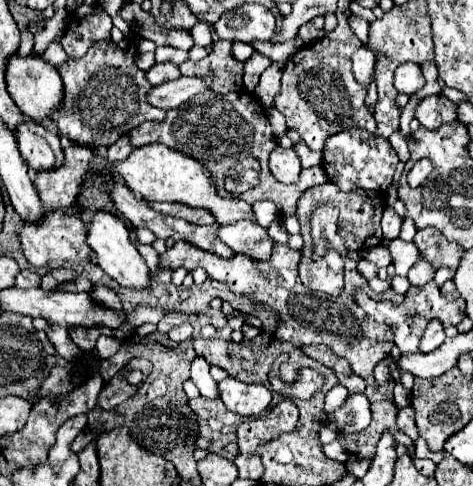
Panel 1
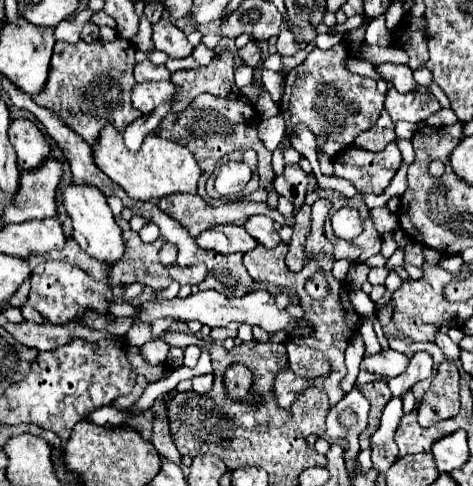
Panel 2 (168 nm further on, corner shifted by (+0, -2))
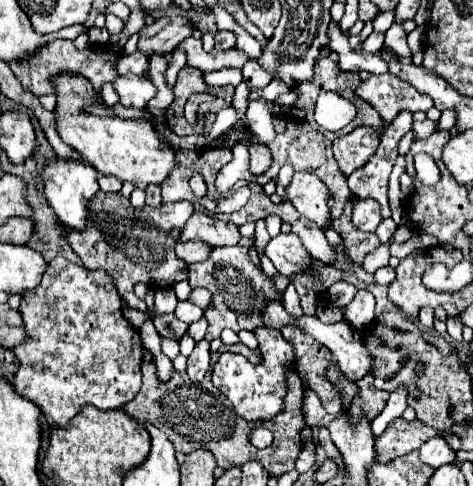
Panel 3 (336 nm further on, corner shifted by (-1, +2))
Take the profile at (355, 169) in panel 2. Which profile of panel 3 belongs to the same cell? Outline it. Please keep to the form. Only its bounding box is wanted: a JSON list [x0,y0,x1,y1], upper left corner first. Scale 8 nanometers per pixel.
[349,113,411,217]

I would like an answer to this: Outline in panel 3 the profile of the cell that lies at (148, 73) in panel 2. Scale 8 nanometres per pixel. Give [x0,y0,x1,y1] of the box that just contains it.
[117,51,149,75]

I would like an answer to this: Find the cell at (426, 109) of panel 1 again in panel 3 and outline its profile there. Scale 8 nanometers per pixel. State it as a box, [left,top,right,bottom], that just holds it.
[357,75,433,123]

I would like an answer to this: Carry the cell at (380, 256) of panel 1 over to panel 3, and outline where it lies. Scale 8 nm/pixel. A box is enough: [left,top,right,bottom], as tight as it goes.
[375,219,399,243]

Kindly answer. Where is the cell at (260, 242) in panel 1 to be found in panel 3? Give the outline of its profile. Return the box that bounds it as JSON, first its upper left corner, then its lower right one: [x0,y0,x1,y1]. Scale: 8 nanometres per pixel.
[181,211,241,247]

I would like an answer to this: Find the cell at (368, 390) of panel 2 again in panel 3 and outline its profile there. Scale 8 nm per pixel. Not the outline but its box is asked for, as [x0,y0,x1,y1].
[349,373,389,421]

